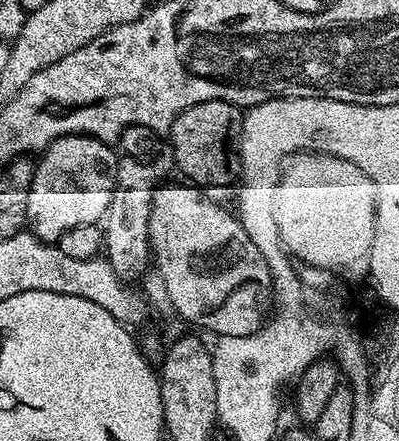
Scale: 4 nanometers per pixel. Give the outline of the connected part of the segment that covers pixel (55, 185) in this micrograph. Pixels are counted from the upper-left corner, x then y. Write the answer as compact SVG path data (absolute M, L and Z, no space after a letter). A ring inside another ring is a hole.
M74 133L57 139L43 150L35 161L27 204L27 225L40 241L57 243L65 231L73 231L73 227L82 225L94 225L106 218L119 170L117 156L111 149L114 148L108 142Z

